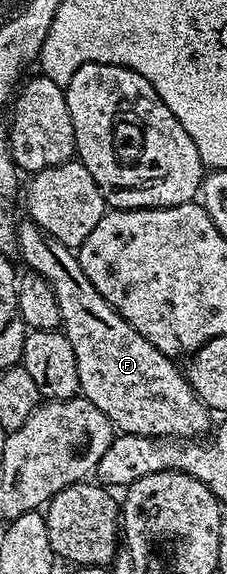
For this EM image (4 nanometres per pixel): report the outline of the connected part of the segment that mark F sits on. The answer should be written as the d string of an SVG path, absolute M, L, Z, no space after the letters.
M25 218L17 226L17 252L25 259L25 268L37 272L48 280L59 306L61 328L75 350L75 366L79 374L79 392L91 401L113 424L118 433L155 436L158 438L201 438L210 431L210 409L197 397L182 369L176 368L174 361L158 348L151 346L143 334L136 332L95 290L91 278L83 274L83 266L77 260L77 252L63 242L51 238L32 220Z

